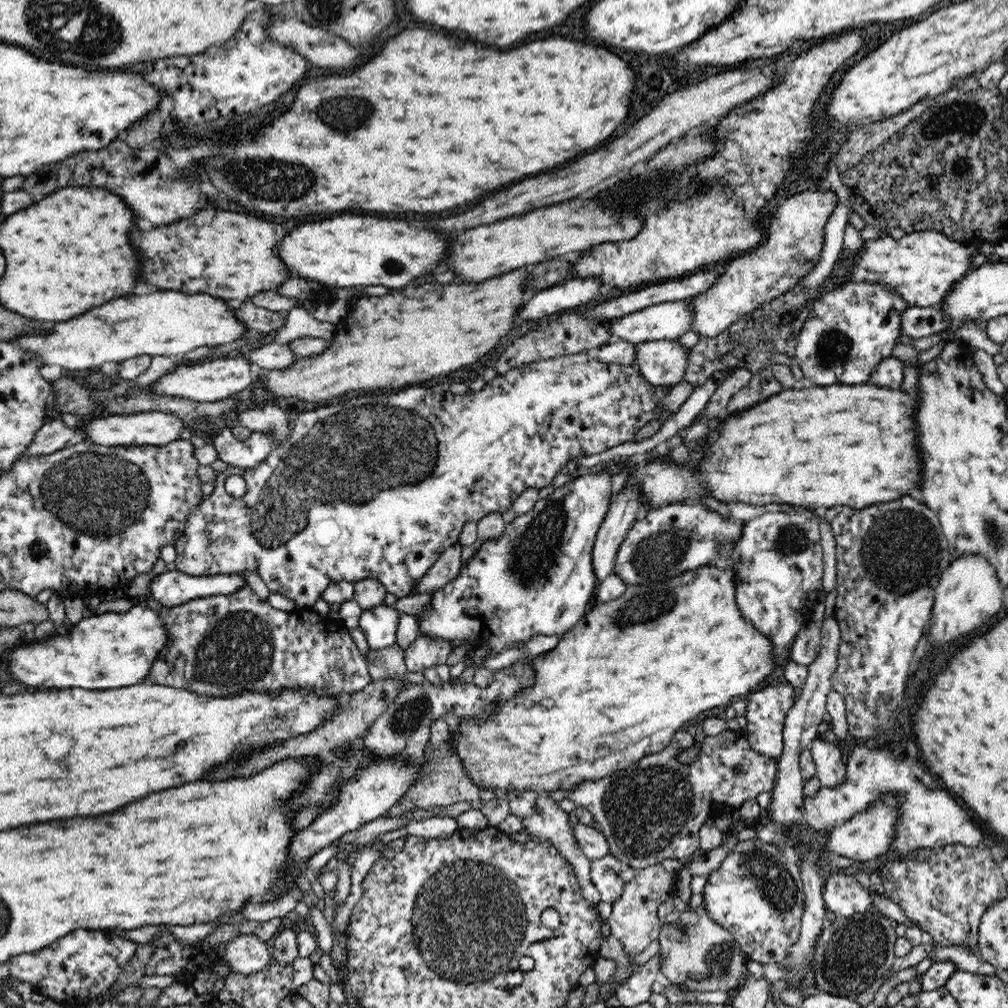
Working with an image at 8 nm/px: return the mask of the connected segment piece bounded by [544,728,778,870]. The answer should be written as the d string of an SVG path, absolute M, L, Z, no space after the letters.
M684 728L673 735L671 742L658 753L633 762L629 767L613 772L610 776L598 780L583 780L573 789L555 790L544 793L558 803L569 798L575 805L584 807L592 813L594 825L607 839L611 854L625 867L642 870L648 866L660 864L666 858L676 858L686 862L699 847L700 827L707 821L721 815L731 816L733 811L750 800L756 799L762 792L771 792L777 776L777 761L770 756L760 755L748 743L741 729L724 728L716 737L706 736L698 758L691 763L680 763L677 757L685 750L695 746L696 738Z

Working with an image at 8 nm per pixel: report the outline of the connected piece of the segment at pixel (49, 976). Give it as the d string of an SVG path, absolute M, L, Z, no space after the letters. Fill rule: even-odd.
M76 929L49 945L36 952L12 956L5 963L11 975L31 984L34 992L63 1005L74 1005L84 1004L106 994L135 955L138 943L124 938L113 929Z

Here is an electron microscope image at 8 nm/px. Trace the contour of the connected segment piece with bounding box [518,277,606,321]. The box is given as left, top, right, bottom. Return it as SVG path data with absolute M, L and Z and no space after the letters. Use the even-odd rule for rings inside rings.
M598 277L569 278L555 287L538 290L527 298L518 310L518 318L522 321L536 320L554 312L562 312L566 308L572 310L599 296L602 288L606 289Z

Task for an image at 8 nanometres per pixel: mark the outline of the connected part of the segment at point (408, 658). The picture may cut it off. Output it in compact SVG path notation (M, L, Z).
M418 635L404 650L404 662L409 672L423 673L425 668L444 664L452 651L452 642L446 639L432 639L428 635Z

